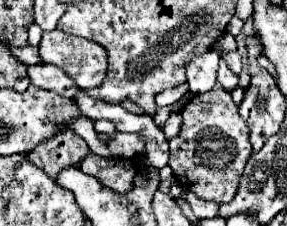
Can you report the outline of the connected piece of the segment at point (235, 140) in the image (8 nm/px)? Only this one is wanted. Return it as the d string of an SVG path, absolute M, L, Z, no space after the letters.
M216 85L212 91L194 95L182 109L182 131L176 139L170 141L170 161L168 165L174 171L176 181L186 189L194 191L198 197L230 203L234 193L238 193L238 181L242 169L246 167L252 145L250 129L238 113L238 105L232 101L232 95Z

